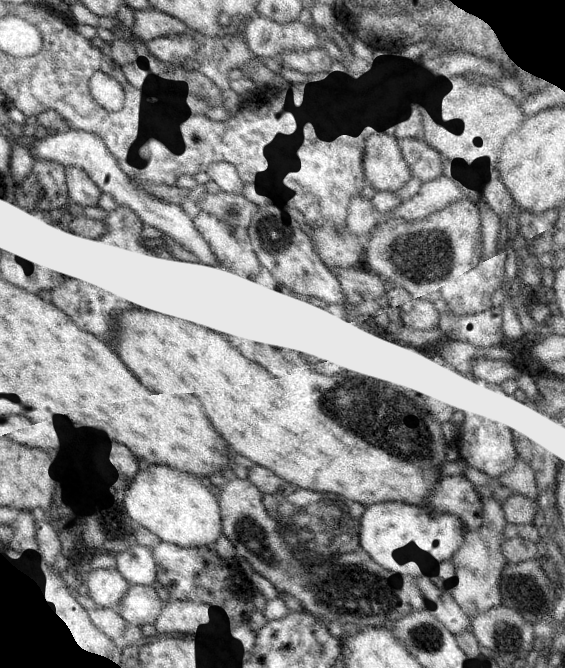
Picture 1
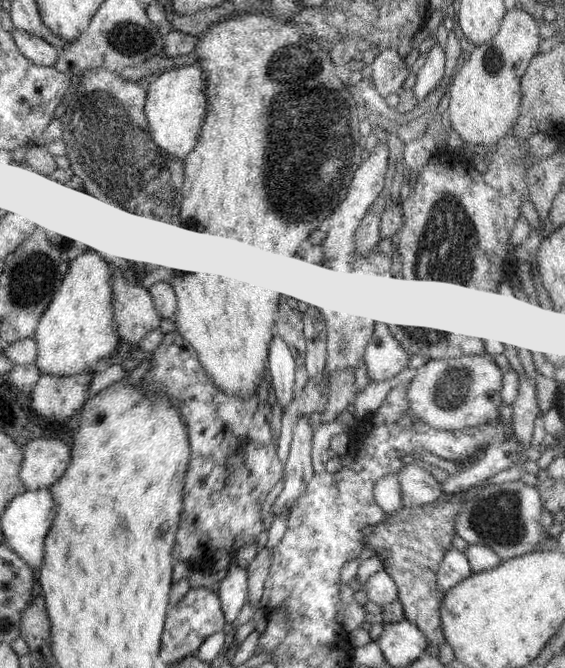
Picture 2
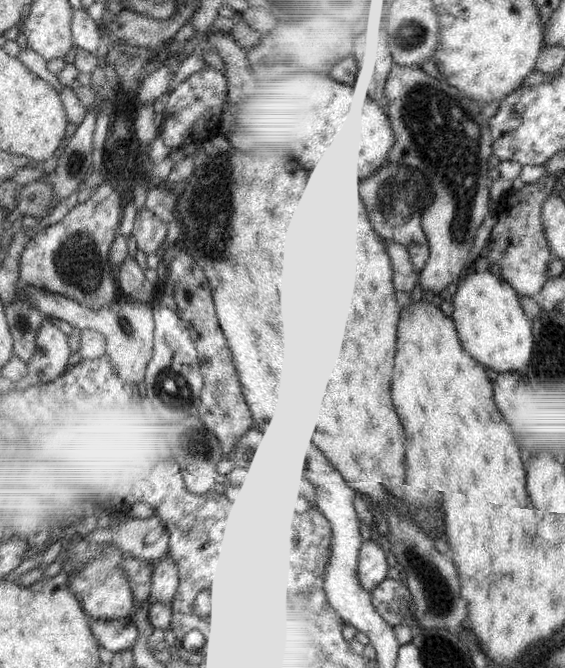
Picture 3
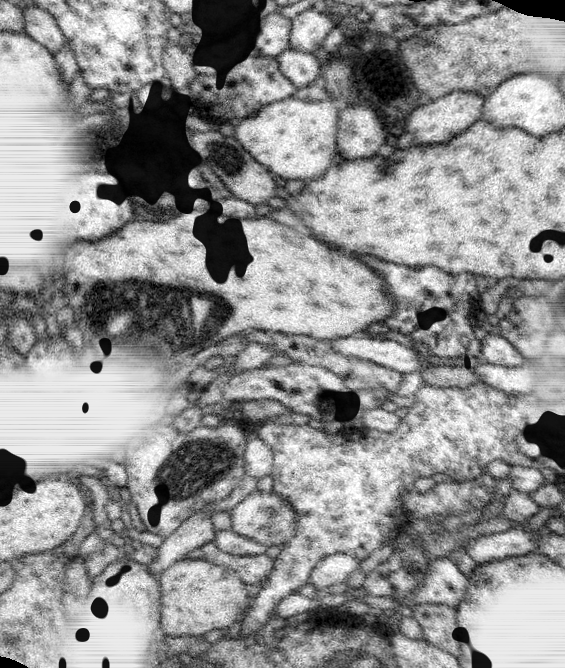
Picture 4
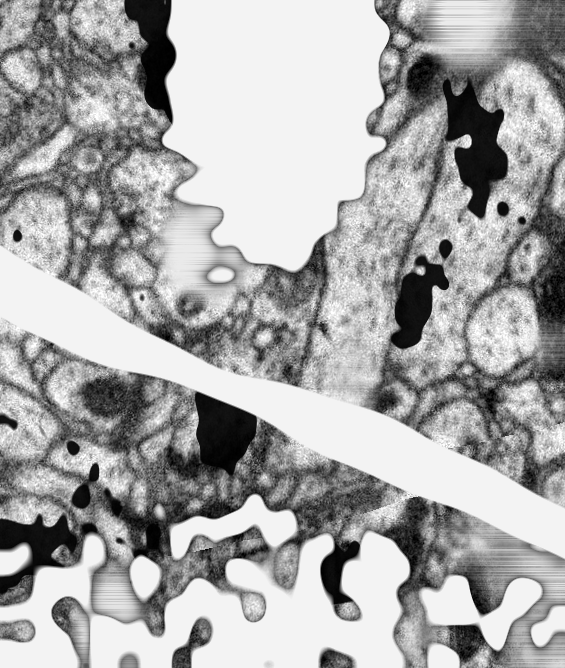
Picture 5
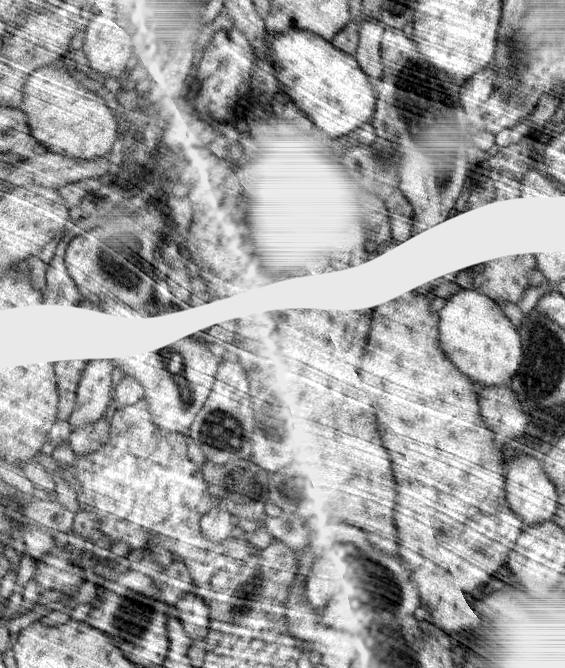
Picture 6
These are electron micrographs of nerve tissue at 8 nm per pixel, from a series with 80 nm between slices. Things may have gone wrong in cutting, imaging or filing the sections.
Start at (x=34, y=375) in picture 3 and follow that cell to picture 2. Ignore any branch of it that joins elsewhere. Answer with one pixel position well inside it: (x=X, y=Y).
(x=454, y=394)

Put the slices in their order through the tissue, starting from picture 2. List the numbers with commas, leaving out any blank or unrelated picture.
2, 4, 1, 3, 6, 5

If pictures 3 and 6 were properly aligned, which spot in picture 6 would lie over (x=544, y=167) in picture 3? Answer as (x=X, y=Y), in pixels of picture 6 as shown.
(x=517, y=132)

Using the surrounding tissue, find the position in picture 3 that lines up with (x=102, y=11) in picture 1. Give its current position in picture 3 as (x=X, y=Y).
(x=141, y=667)

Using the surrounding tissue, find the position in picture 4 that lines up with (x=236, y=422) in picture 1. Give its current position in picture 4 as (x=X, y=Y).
(x=286, y=251)

